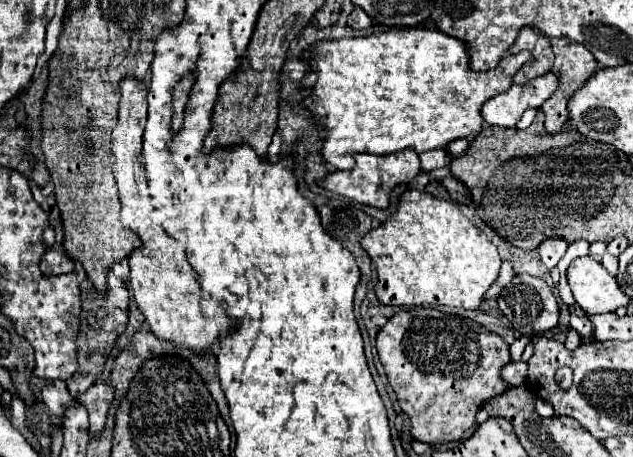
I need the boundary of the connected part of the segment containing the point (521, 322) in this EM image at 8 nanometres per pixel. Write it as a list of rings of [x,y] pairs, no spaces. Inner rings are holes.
[[[517,274],[507,288],[503,288],[503,292],[497,298],[499,310],[509,318],[511,326],[515,330],[519,330],[525,336],[533,336],[537,332],[547,332],[559,326],[559,302],[553,294],[553,290],[547,286],[545,280],[529,276],[529,274]]]

